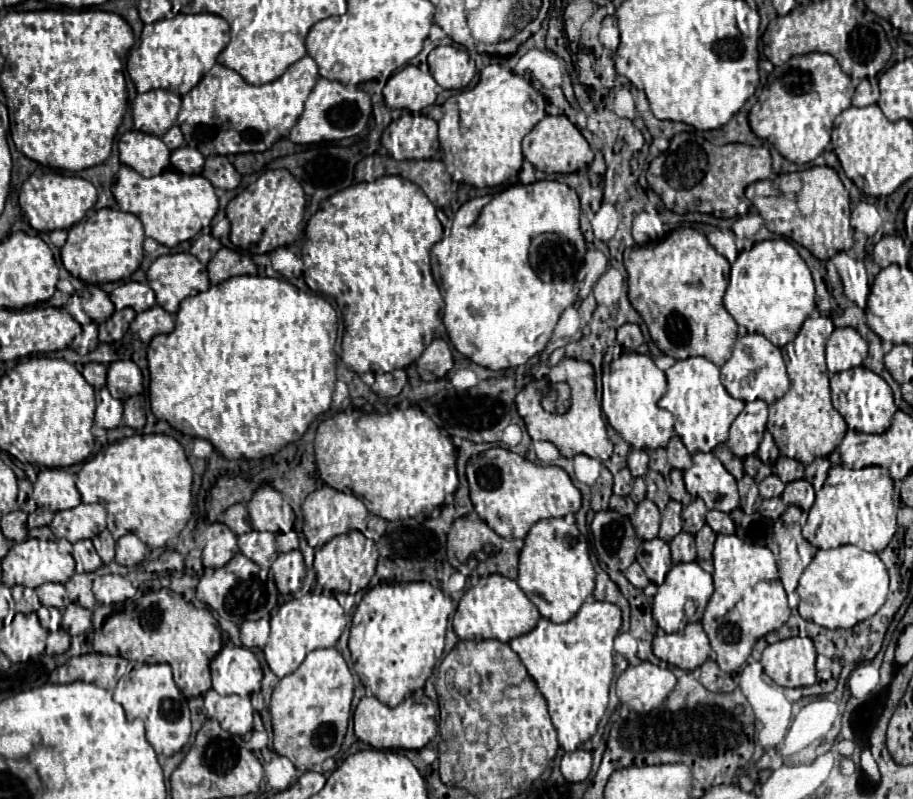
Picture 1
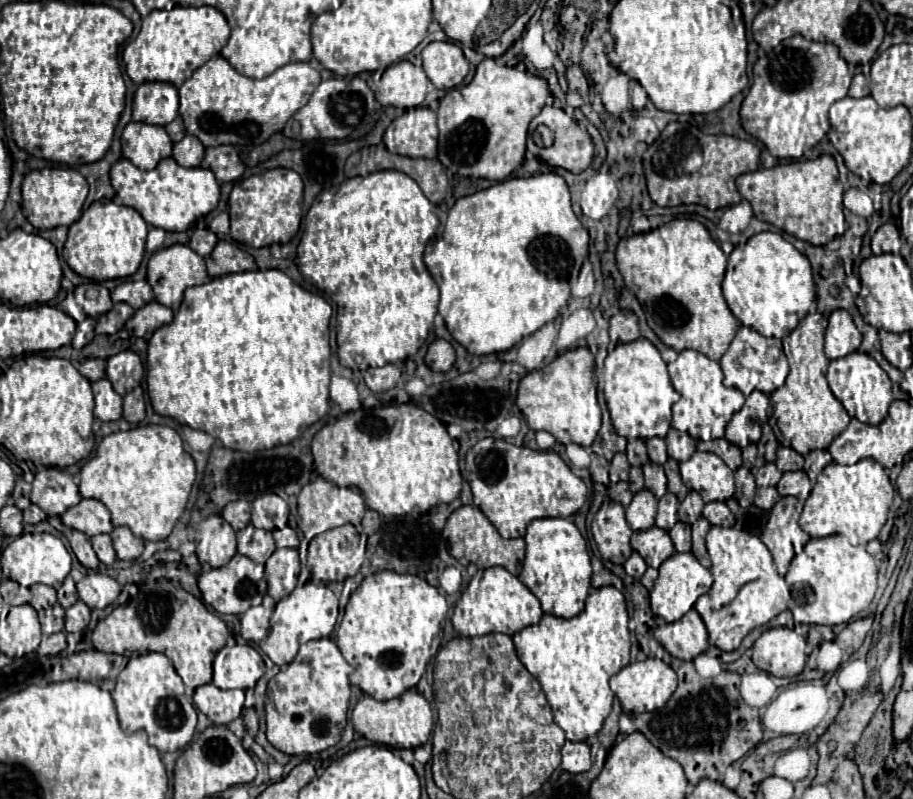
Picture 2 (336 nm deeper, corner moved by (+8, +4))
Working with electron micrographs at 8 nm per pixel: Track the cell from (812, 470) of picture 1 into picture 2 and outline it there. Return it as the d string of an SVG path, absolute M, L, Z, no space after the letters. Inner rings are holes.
M812 451L808 453L806 457L806 465L804 465L804 471L810 475L810 477L816 477L830 461L830 455L828 451Z

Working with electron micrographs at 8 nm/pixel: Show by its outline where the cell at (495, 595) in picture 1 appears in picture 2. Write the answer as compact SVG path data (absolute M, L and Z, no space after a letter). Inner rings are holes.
M490 567L482 573L478 571L468 587L462 591L454 615L452 625L462 637L476 637L486 633L506 633L514 635L528 625L536 625L542 619L542 609L538 599L504 567Z

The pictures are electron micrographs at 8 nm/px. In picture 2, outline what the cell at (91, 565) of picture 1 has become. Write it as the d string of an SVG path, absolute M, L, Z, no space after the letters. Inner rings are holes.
M72 531L72 535L70 535L68 541L70 541L70 547L72 547L74 555L78 557L78 561L80 561L84 567L88 567L88 569L98 569L100 561L98 561L98 557L96 557L96 553L94 553L94 549L92 549L92 545L90 545L90 537L88 537L88 535L84 535L84 533L80 533L80 531Z

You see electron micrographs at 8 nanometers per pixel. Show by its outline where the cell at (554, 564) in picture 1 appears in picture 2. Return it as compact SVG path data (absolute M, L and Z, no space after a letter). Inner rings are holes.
M534 519L528 529L526 529L526 557L522 563L522 573L518 579L538 597L544 613L556 615L556 617L576 617L584 609L584 599L590 589L590 575L592 575L592 565L590 565L590 555L586 551L586 541L576 529L576 525L570 519Z

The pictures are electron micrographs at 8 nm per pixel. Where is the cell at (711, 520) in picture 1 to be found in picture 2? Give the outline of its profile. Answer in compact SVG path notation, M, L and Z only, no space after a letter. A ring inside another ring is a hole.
M706 503L704 505L704 517L718 527L732 527L734 525L734 515L732 511L726 507L726 503Z

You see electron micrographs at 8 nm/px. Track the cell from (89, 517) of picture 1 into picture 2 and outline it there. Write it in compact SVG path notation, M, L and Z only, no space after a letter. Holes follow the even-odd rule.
M82 499L78 505L62 513L60 519L66 527L82 531L88 537L98 533L110 533L114 529L110 523L110 511L106 509L104 503L96 499Z

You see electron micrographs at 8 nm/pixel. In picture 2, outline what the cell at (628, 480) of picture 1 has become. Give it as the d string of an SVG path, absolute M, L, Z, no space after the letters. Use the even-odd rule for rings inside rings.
M616 453L612 463L610 463L610 481L612 481L612 485L618 483L618 481L628 481L628 471L630 471L630 465L626 461L626 455Z

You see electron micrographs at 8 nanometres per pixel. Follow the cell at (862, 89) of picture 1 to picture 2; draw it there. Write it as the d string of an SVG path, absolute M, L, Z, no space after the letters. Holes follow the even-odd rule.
M854 75L848 95L850 97L866 97L866 95L870 95L870 87L868 87L868 81L866 81L864 75Z

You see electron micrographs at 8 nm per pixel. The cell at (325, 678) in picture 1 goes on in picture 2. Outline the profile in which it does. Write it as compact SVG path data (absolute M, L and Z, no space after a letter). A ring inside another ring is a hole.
M332 639L304 643L296 659L280 669L268 683L264 699L266 737L286 755L314 755L340 741L346 727L352 667Z

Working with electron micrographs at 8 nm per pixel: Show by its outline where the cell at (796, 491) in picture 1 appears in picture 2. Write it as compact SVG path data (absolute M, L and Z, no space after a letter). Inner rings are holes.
M792 471L792 473L782 475L776 489L780 495L792 495L792 497L798 497L800 501L804 501L810 495L812 485L804 471Z

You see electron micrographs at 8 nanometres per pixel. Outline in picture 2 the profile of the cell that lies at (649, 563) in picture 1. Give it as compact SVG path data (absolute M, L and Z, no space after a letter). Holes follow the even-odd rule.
M650 527L646 531L638 531L632 535L632 549L640 553L640 557L654 569L658 569L672 553L674 545L666 531L660 527Z

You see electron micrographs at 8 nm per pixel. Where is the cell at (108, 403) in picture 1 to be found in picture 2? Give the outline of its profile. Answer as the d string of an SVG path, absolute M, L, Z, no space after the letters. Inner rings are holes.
M100 379L92 383L96 409L94 415L100 421L116 421L122 417L122 397L112 389L108 379Z

